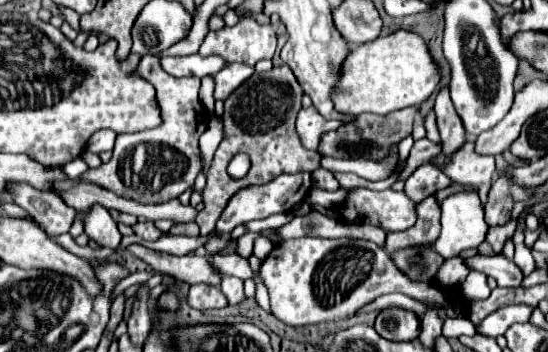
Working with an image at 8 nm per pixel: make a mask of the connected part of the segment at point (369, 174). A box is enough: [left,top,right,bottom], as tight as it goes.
[320,149,398,181]

